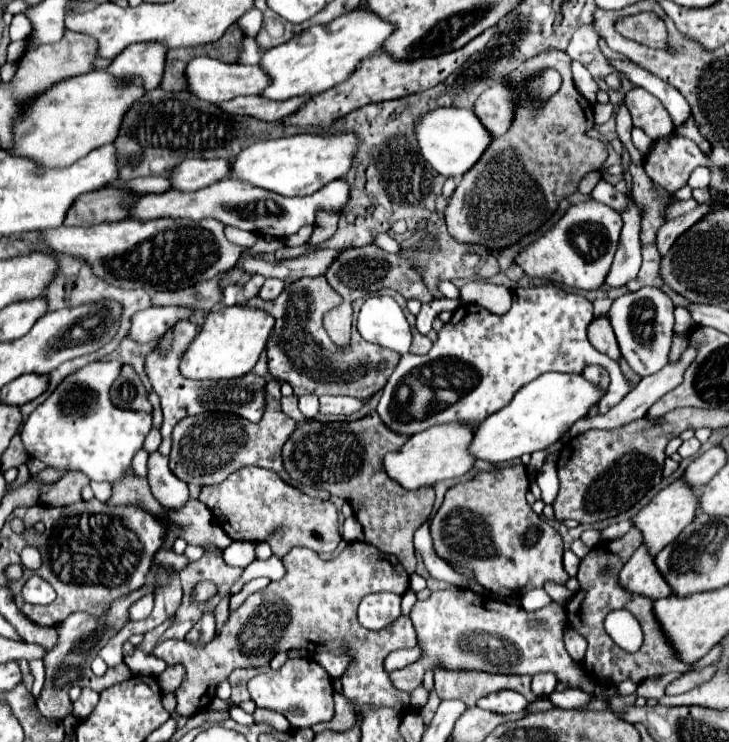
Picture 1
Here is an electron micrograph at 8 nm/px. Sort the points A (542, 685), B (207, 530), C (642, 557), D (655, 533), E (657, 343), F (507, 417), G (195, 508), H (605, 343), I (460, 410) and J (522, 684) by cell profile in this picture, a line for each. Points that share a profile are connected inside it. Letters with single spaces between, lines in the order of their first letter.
A
B G
C
D
E
F
H
I
J

